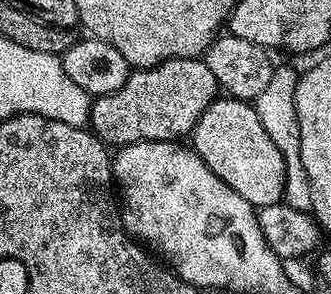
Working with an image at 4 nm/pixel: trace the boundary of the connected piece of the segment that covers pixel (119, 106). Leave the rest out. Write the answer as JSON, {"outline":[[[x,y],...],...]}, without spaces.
{"outline":[[[173,58],[152,68],[136,68],[120,89],[92,99],[89,128],[108,146],[138,140],[178,141],[195,129],[201,114],[209,110],[220,92],[213,70],[203,58]]]}

